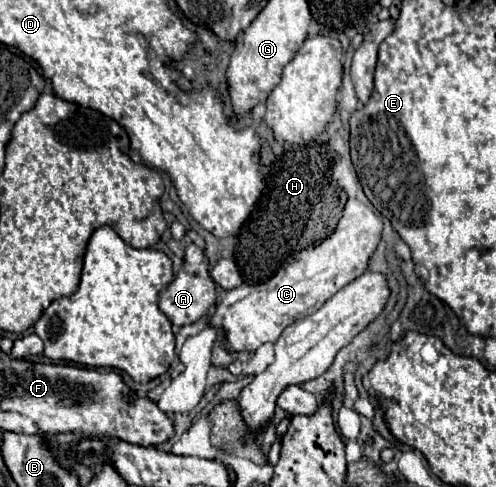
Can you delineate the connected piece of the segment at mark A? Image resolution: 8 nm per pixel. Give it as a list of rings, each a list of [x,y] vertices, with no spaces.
[[[189,244],[185,248],[185,258],[183,258],[181,270],[173,276],[173,280],[159,294],[159,308],[171,320],[171,324],[185,326],[185,324],[191,324],[191,322],[197,322],[199,318],[203,318],[207,314],[209,306],[215,304],[215,298],[217,298],[217,290],[215,290],[215,282],[211,280],[211,274],[209,274],[209,260],[201,248],[197,248],[195,244]]]

